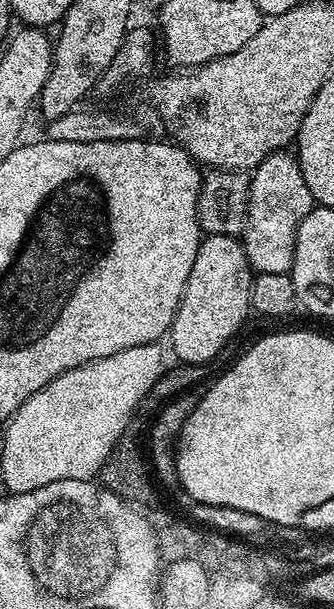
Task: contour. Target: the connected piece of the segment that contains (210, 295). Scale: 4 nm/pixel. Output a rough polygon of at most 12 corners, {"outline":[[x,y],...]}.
{"outline":[[233,234],[196,252],[168,342],[210,364],[251,317],[252,271]]}

